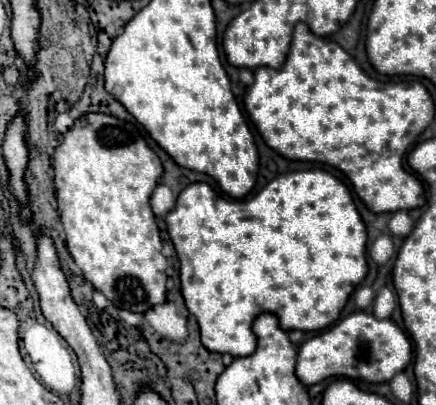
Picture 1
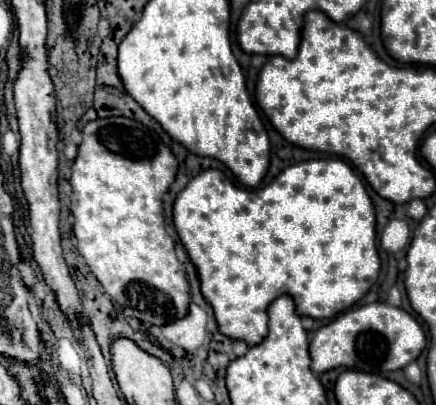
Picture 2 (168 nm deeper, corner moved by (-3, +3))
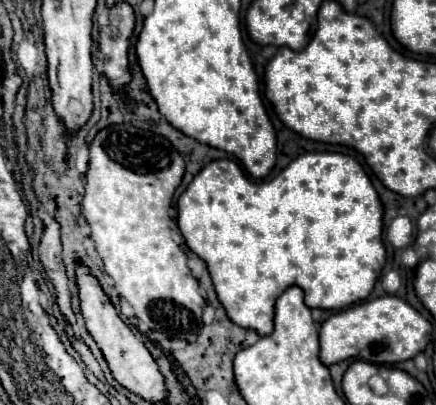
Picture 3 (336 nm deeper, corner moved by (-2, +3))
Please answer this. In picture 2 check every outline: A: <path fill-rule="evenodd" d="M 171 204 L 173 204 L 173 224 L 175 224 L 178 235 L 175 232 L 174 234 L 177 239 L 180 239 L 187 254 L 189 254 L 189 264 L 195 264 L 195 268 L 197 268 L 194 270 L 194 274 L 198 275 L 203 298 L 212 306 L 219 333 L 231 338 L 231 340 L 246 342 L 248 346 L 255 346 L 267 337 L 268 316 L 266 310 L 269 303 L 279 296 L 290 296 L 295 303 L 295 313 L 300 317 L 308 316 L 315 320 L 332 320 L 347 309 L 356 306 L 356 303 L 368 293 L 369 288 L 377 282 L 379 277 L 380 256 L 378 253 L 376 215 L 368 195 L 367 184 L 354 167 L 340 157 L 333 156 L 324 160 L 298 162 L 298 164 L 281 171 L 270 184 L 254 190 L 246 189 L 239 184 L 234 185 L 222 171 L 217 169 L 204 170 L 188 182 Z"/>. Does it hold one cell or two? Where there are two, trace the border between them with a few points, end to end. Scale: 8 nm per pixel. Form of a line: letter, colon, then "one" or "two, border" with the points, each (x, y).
A: one

